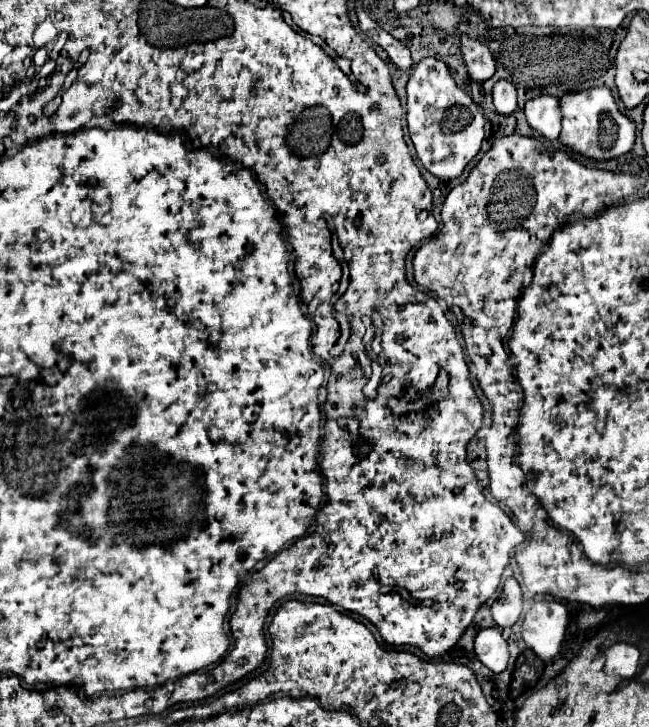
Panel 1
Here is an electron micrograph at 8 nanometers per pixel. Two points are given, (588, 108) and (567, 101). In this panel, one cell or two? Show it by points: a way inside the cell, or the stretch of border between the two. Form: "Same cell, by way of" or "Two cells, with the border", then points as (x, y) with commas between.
Same cell, by way of (577, 111)

